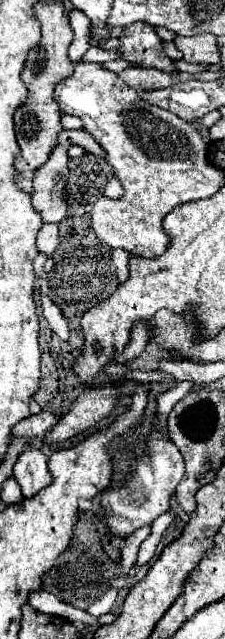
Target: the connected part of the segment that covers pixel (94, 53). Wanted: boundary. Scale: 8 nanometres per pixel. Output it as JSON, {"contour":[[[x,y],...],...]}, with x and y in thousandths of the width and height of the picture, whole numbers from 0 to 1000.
{"contour":[[[409,72],[369,88],[373,97],[462,99],[533,92],[538,85],[516,78],[453,78],[440,72]]]}

